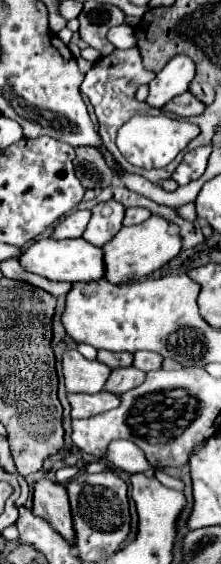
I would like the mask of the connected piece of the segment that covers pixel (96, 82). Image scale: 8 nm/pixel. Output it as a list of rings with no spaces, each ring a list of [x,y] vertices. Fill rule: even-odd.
[[[137,47],[125,49],[125,51],[115,49],[109,57],[101,57],[101,59],[89,69],[89,73],[85,75],[85,81],[81,83],[81,93],[85,93],[85,95],[89,97],[89,101],[91,101],[91,105],[93,105],[95,115],[97,115],[97,121],[99,121],[99,135],[101,135],[105,147],[107,147],[107,149],[111,151],[111,155],[115,157],[115,161],[117,161],[125,171],[143,175],[143,177],[147,177],[149,181],[157,183],[157,181],[161,181],[161,179],[167,179],[167,177],[173,173],[173,169],[179,165],[183,153],[179,153],[179,155],[175,157],[175,161],[169,163],[167,167],[147,171],[147,169],[137,169],[137,167],[129,165],[129,163],[123,159],[123,155],[121,155],[121,151],[117,149],[117,145],[115,145],[117,129],[119,129],[125,121],[129,121],[131,117],[141,115],[141,113],[145,113],[145,115],[161,115],[161,113],[163,113],[161,109],[149,109],[149,105],[135,101],[135,91],[137,91],[137,87],[143,85],[143,83],[153,81],[153,77],[155,77],[155,73],[143,67],[141,55],[139,55],[139,49],[137,49]]]

